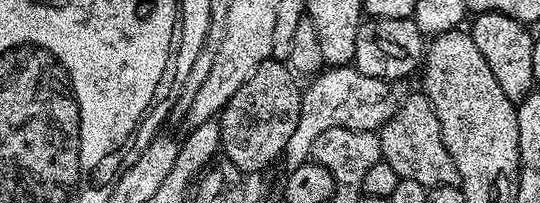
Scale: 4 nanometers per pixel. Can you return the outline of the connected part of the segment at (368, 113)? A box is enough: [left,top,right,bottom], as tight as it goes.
[282,66,405,172]

